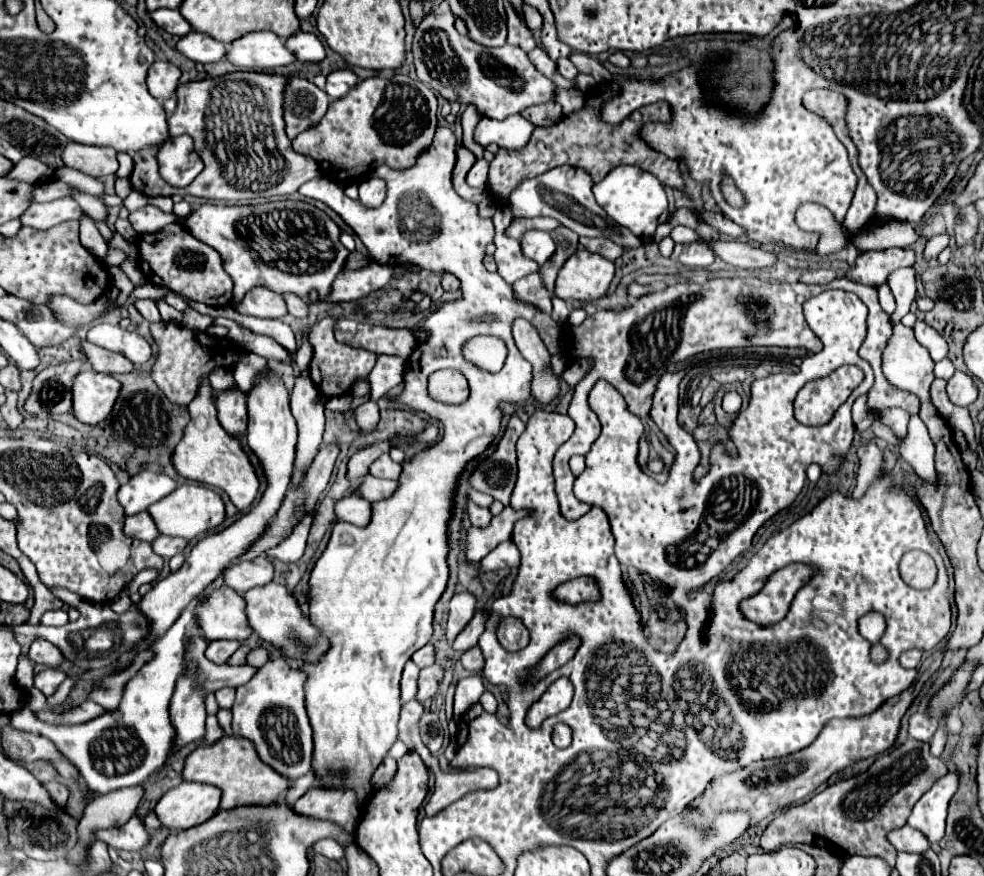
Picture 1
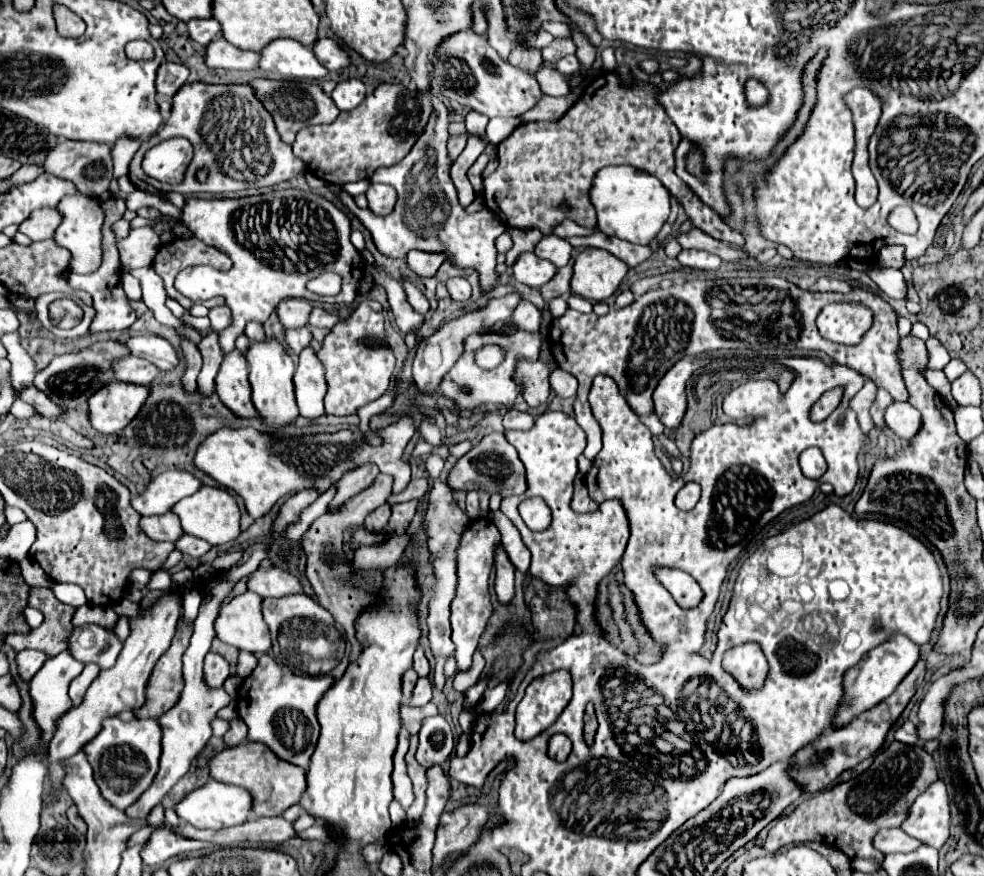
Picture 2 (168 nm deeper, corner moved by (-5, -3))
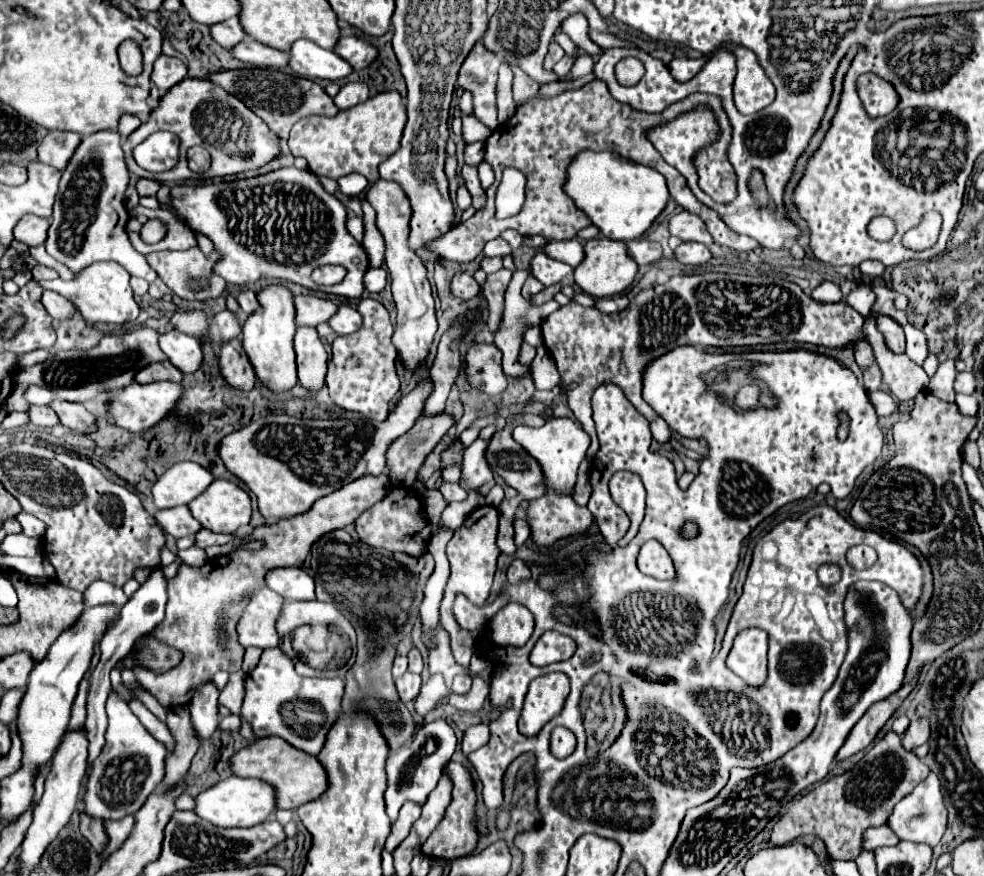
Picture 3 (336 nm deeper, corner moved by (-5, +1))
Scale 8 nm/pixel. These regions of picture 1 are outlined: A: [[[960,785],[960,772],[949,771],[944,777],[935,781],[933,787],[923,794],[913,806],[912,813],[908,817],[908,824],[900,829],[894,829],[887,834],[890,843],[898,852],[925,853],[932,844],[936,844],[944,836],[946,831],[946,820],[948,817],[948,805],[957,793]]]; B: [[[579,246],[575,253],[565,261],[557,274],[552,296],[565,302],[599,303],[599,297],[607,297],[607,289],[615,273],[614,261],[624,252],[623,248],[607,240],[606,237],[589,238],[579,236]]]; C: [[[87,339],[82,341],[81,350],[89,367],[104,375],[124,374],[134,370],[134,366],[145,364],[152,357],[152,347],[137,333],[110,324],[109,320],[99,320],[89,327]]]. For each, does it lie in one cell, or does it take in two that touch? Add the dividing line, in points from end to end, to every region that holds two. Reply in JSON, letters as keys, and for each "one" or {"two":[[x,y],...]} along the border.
{"A":{"two":[[907,824],[917,828],[932,843]]},"B":{"two":[[579,245],[596,253],[613,262]]},"C":{"two":[[86,340],[99,347],[123,354],[134,365]]}}

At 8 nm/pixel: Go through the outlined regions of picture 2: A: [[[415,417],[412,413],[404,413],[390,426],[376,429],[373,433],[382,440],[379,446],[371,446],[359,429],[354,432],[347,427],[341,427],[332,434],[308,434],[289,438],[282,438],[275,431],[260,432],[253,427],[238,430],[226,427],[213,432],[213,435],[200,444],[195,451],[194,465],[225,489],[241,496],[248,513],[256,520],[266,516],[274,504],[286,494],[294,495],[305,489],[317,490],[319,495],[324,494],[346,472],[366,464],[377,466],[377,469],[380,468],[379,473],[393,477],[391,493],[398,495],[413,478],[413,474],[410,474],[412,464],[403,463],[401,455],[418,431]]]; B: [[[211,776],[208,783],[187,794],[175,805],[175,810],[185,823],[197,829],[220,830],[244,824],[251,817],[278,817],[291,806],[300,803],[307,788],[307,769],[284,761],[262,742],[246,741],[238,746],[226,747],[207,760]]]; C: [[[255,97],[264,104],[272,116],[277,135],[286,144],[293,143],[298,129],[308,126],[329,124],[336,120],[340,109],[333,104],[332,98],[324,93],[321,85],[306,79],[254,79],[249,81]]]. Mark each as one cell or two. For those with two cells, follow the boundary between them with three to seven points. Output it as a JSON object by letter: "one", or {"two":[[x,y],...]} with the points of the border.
{"A":"one","B":{"two":[[211,779],[240,785],[245,788],[253,798],[252,813],[254,815]]},"C":"one"}

